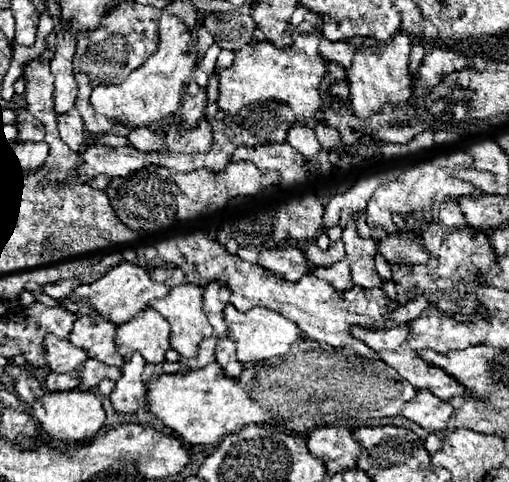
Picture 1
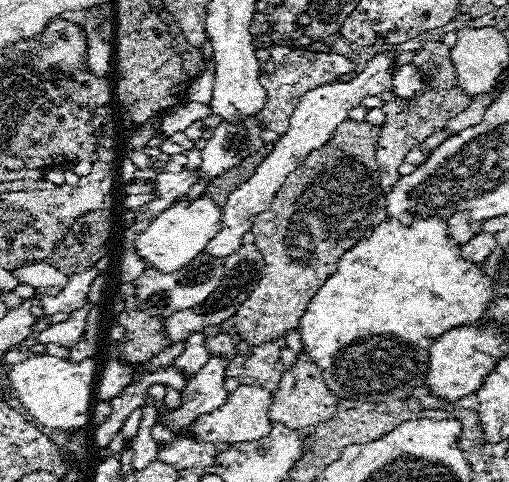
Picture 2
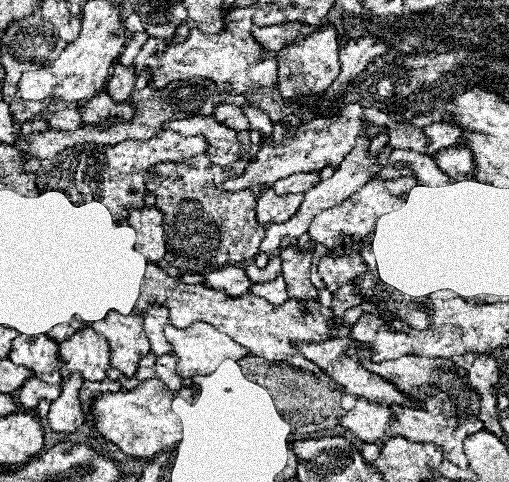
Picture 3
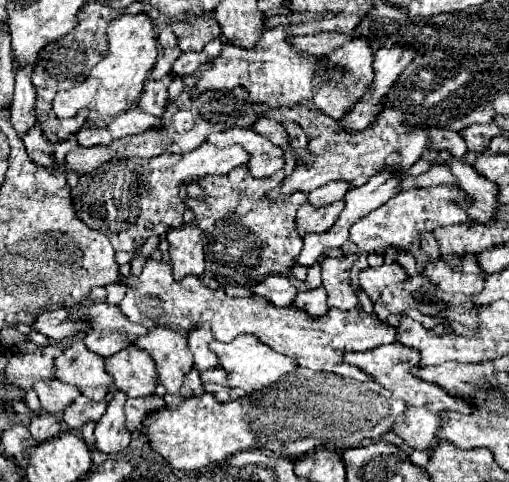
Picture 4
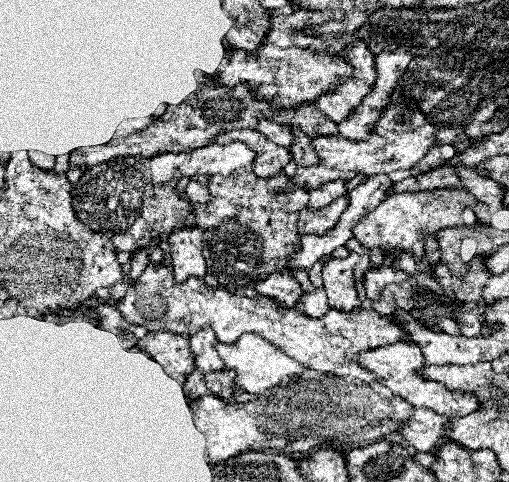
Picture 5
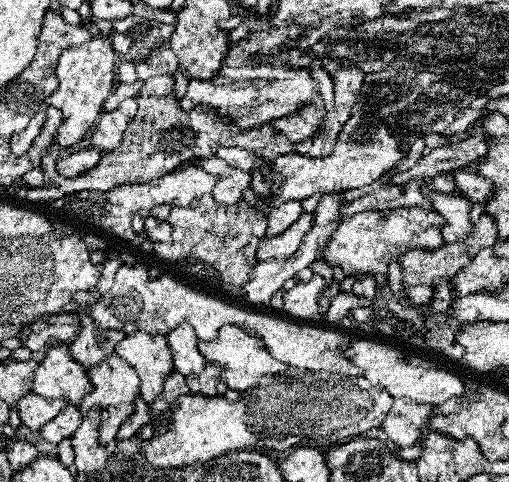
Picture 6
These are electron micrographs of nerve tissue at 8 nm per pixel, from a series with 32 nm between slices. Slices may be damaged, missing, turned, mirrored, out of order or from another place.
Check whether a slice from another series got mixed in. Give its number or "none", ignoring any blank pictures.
2

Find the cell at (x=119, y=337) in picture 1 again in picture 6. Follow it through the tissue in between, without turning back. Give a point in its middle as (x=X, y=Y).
(x=115, y=383)

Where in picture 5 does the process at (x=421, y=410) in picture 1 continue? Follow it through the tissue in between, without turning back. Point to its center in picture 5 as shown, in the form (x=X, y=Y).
(x=425, y=430)

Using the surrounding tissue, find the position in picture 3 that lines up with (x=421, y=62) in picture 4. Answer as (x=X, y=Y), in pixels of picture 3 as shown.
(x=390, y=56)

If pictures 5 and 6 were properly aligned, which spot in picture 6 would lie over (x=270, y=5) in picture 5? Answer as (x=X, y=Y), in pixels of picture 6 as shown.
(x=222, y=29)

